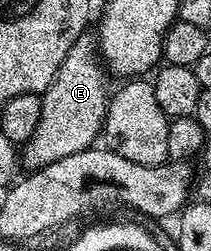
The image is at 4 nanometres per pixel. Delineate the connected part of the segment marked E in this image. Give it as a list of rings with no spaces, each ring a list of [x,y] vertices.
[[[85,31],[74,41],[55,78],[44,90],[40,102],[42,115],[34,133],[22,145],[22,165],[25,170],[41,169],[67,155],[91,148],[101,134],[107,109],[105,68],[100,62],[97,36]]]

